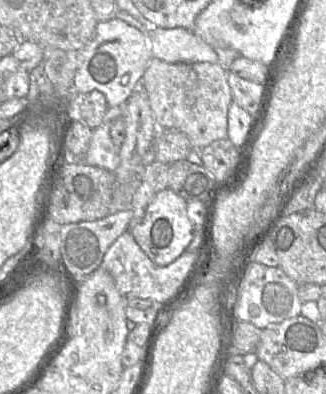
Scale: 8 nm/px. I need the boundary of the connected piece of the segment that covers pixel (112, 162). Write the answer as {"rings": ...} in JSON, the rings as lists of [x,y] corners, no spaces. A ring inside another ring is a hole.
{"rings":[[[126,102],[117,107],[109,107],[100,126],[92,129],[90,146],[84,156],[87,165],[103,168],[112,173],[118,168],[120,147],[112,142],[110,128],[115,119],[123,117],[125,120],[125,105]]]}

